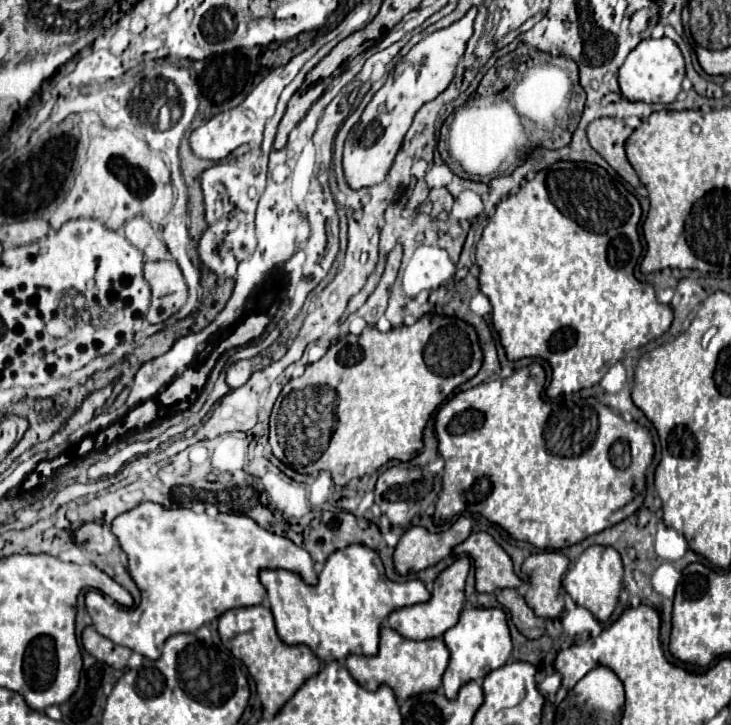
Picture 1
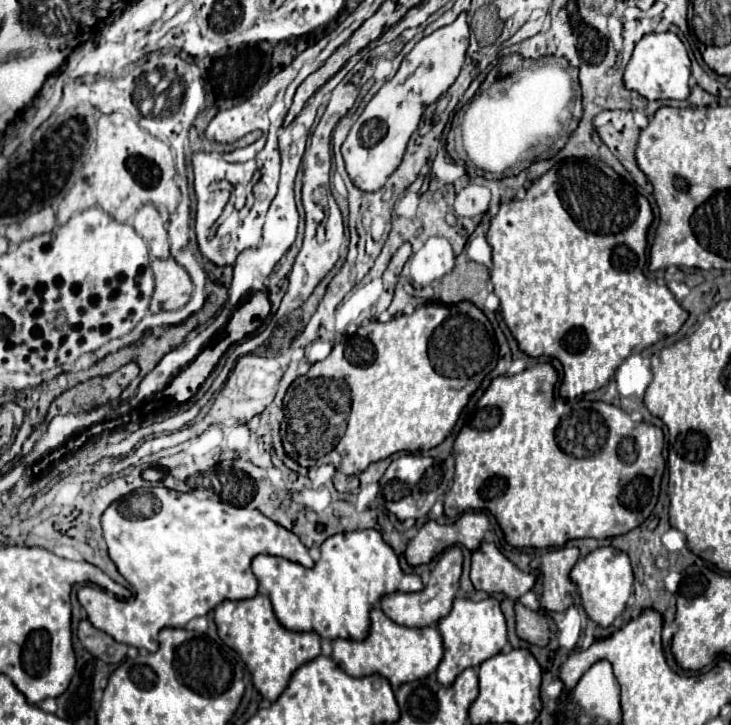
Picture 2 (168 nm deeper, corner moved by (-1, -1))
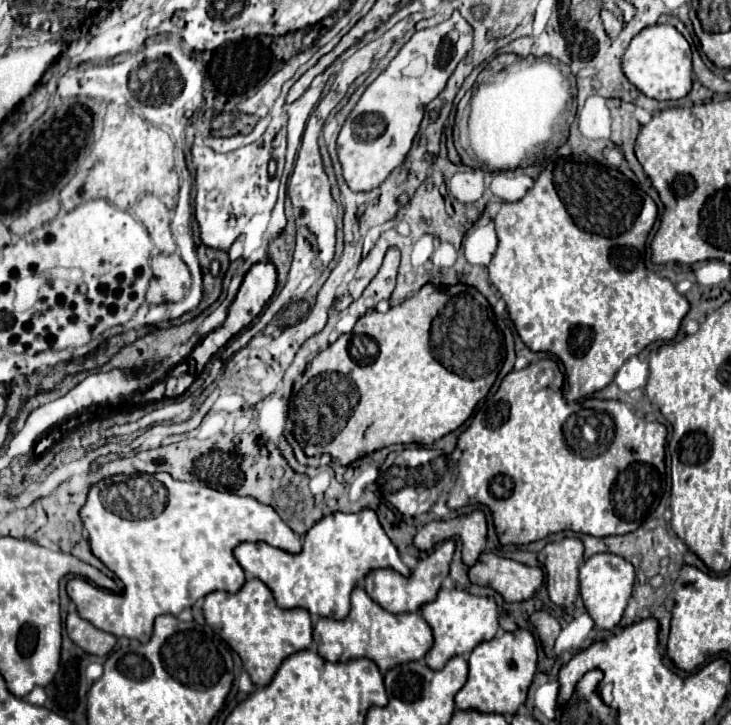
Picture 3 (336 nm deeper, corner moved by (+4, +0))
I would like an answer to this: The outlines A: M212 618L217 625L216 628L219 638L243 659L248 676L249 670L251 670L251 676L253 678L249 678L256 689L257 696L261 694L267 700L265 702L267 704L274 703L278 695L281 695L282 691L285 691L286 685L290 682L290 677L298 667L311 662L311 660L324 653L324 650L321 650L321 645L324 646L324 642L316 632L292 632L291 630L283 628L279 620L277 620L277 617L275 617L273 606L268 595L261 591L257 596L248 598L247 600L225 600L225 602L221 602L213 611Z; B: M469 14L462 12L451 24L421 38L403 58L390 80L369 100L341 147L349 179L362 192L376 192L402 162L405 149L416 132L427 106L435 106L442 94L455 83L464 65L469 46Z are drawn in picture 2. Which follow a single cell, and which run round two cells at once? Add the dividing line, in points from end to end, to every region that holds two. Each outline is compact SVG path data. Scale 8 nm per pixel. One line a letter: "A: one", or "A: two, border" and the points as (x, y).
A: one
B: one

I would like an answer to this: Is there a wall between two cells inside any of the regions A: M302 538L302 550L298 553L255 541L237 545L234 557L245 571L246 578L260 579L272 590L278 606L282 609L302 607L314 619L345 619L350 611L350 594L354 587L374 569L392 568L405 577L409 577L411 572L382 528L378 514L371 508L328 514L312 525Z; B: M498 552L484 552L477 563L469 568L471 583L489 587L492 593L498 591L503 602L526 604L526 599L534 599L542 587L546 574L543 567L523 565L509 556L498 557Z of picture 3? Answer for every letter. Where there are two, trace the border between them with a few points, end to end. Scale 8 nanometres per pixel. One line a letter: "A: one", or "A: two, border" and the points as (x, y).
A: one
B: one

